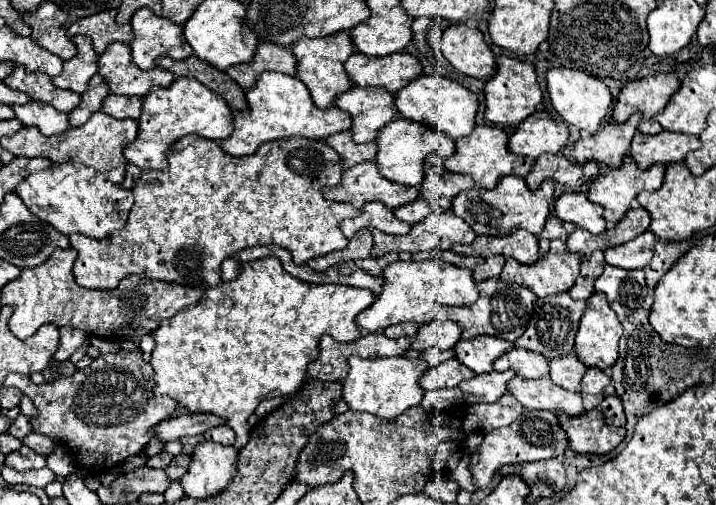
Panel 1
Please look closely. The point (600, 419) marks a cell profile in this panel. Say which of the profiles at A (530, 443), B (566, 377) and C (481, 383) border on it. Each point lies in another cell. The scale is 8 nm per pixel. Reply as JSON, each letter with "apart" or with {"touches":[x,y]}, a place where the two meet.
{"A":{"touches":[564,430]},"B":"apart","C":"apart"}

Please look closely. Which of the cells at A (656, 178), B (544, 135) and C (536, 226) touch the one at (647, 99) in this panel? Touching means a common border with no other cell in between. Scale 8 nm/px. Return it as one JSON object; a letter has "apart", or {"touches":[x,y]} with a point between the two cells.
{"A":"apart","B":"apart","C":"apart"}

